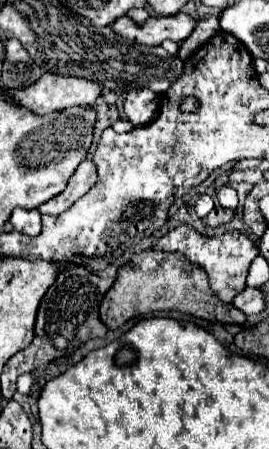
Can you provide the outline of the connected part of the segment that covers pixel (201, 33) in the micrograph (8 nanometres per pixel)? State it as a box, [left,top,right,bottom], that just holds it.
[178,16,220,60]

